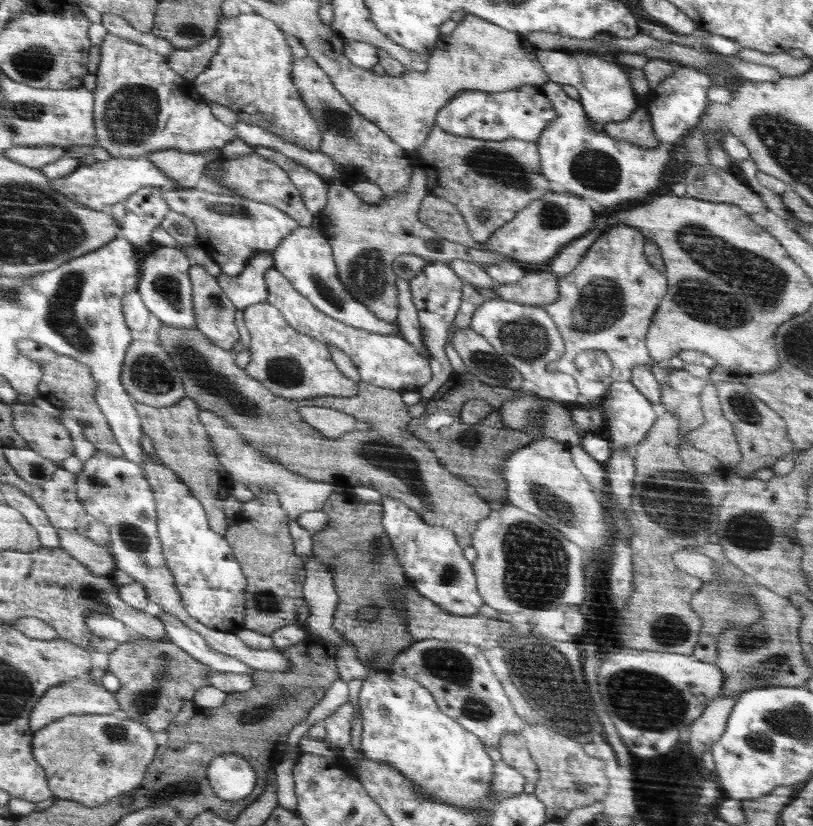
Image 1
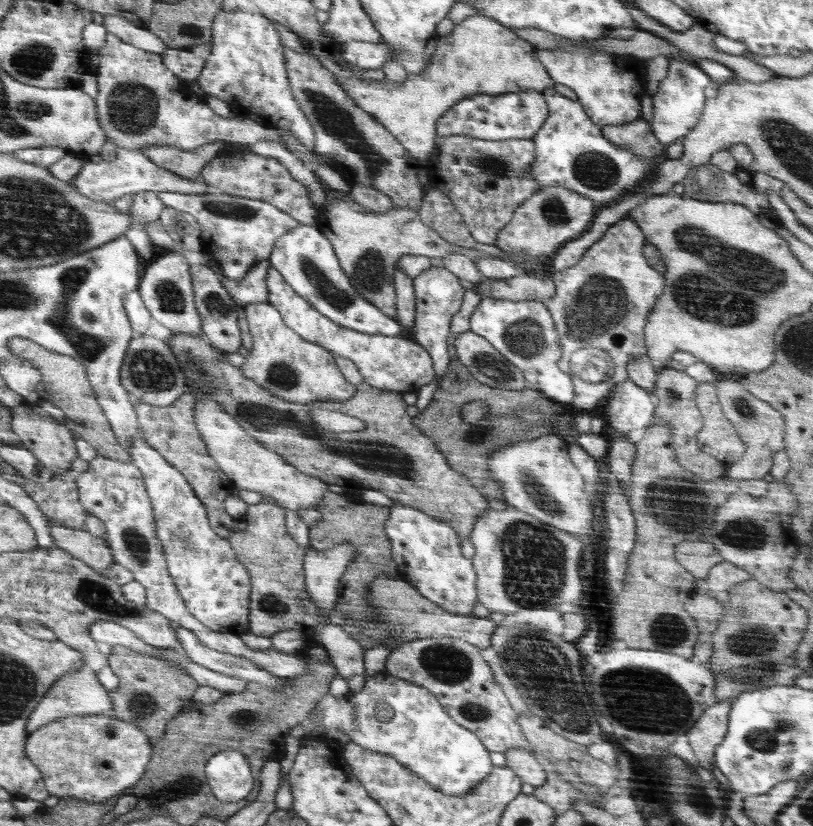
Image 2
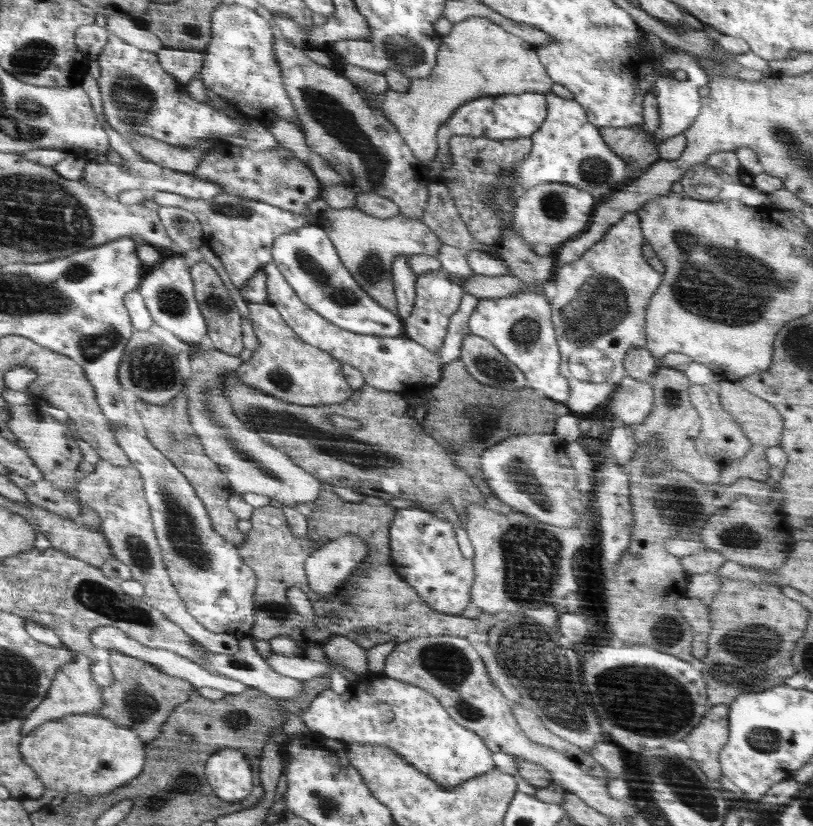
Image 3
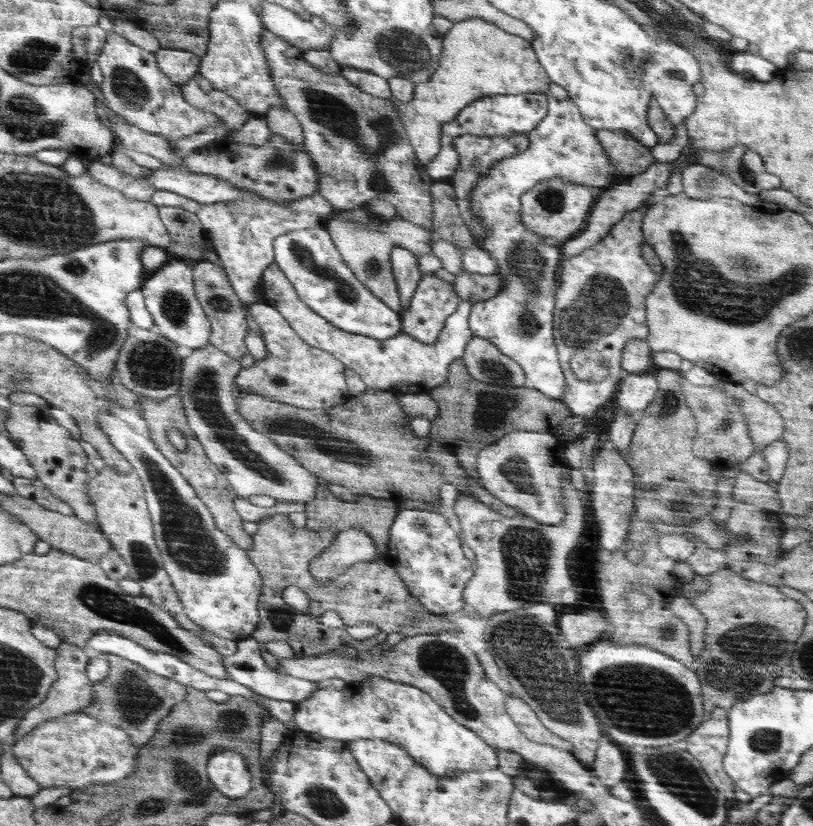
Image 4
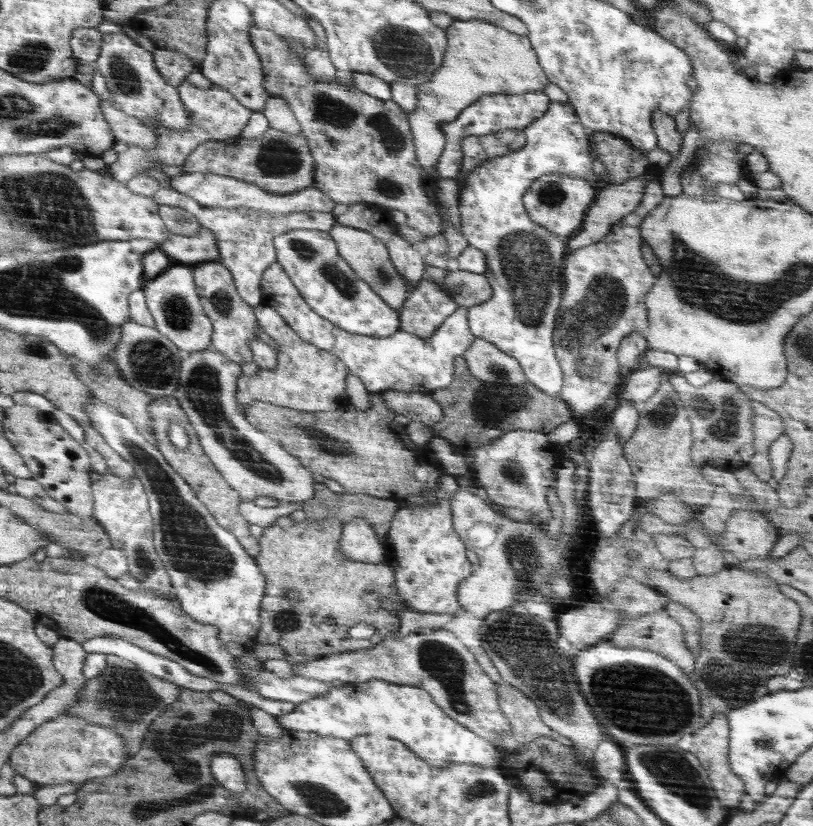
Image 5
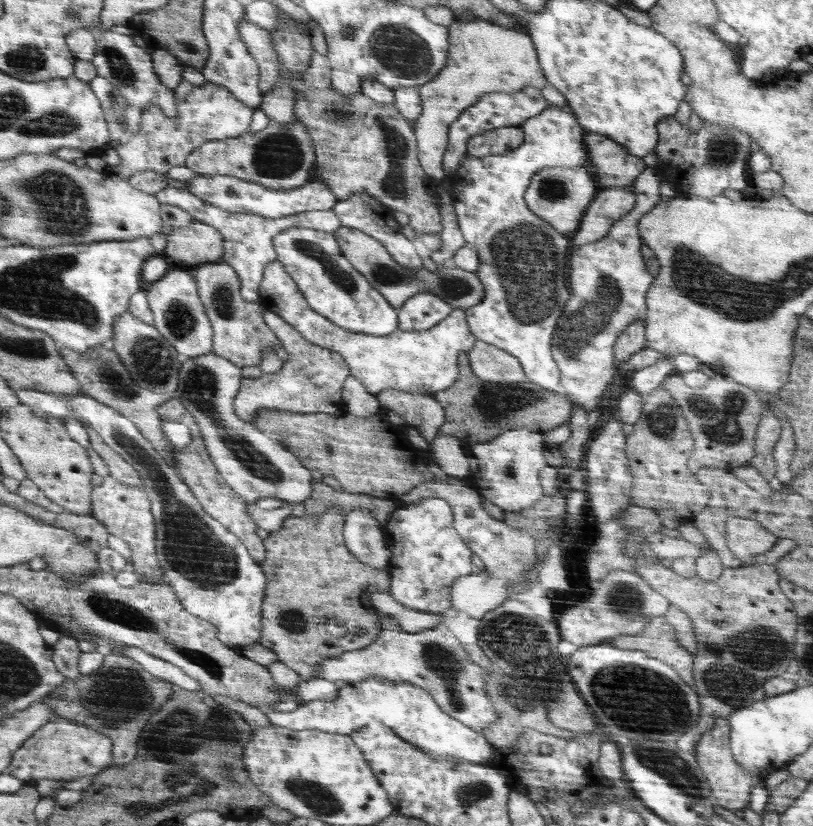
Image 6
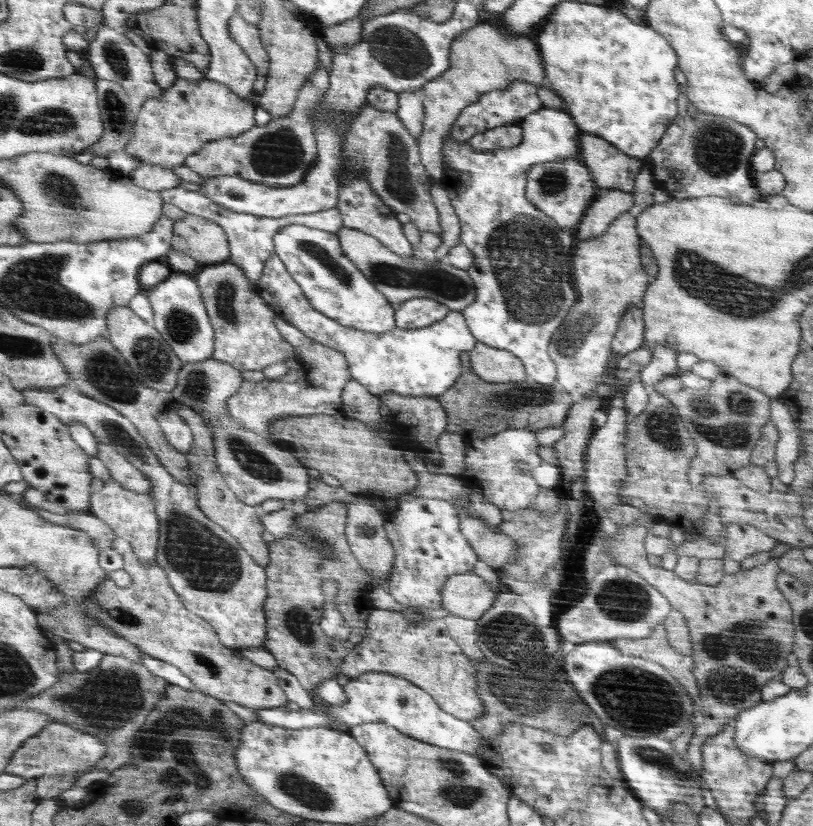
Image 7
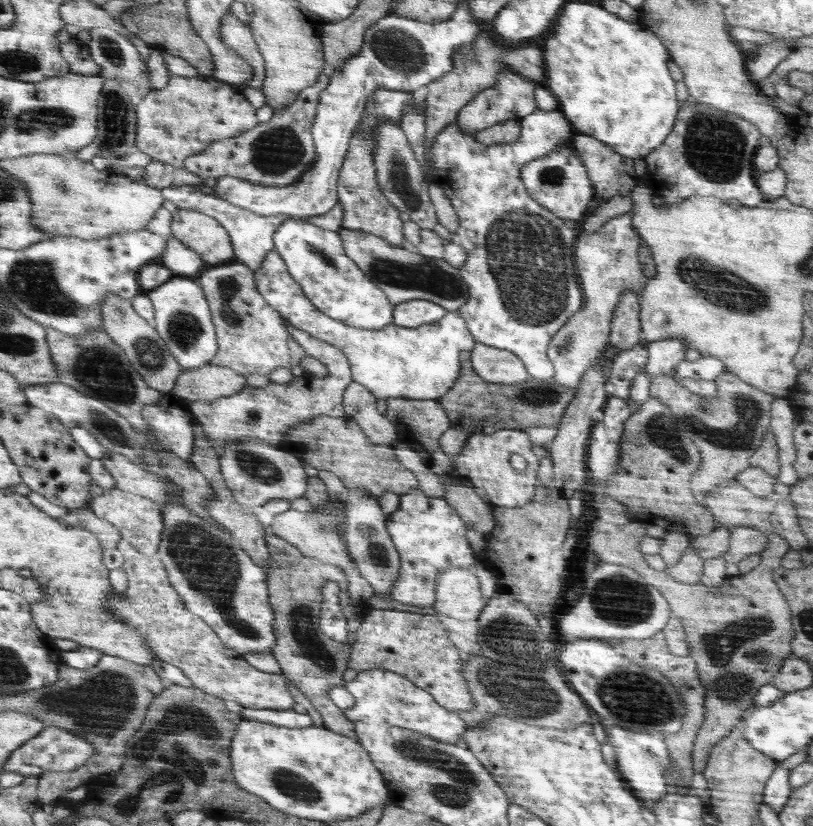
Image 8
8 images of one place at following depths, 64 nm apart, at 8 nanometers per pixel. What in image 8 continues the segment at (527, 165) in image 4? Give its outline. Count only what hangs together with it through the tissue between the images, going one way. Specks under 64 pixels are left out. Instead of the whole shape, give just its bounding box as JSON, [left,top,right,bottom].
[431,110,584,380]

